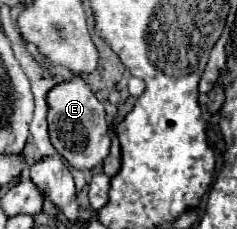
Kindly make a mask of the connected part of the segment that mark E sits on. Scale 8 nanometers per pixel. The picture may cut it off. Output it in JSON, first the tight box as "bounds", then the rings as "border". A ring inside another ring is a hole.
{"bounds":[48,76,110,170],"border":[[[80,76],[62,82],[48,92],[48,106],[50,106],[48,112],[50,140],[54,148],[60,152],[60,156],[78,170],[90,170],[102,164],[110,152],[110,136],[104,106],[102,102],[98,102],[90,86]]]}

